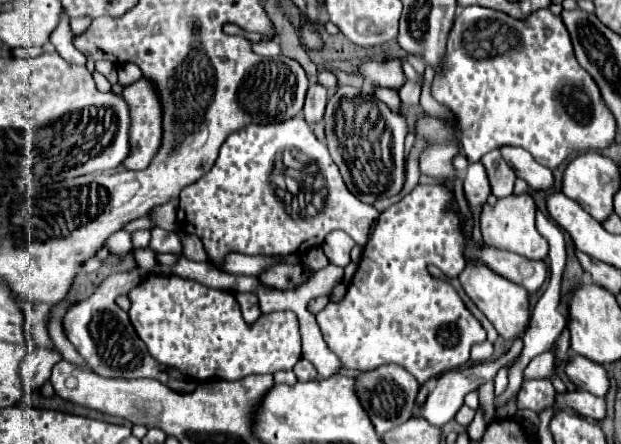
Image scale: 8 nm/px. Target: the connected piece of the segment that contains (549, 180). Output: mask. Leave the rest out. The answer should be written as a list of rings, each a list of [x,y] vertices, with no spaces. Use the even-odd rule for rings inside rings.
[[[501,147],[499,149],[503,159],[509,163],[509,167],[515,171],[515,175],[523,181],[527,181],[527,185],[531,189],[549,189],[553,185],[553,175],[551,169],[539,165],[531,153],[527,153],[521,147]]]

